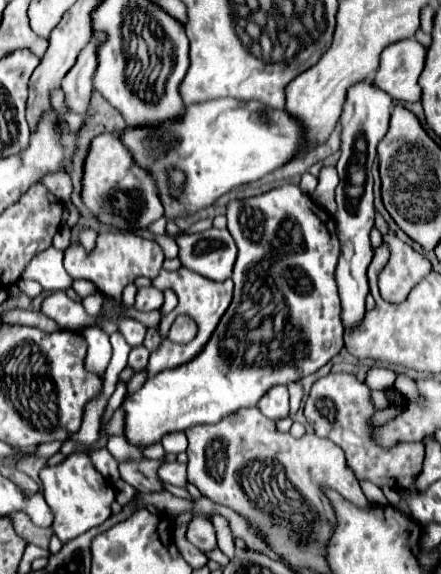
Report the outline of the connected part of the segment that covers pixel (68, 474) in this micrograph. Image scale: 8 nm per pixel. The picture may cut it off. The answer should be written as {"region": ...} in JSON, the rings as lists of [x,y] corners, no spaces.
{"region":[[[87,452],[73,454],[59,466],[43,468],[41,482],[43,482],[45,500],[49,502],[49,508],[55,516],[51,528],[63,544],[69,542],[71,538],[85,534],[87,530],[91,530],[99,524],[103,524],[111,516],[111,504],[115,500],[113,484],[93,468]]]}

